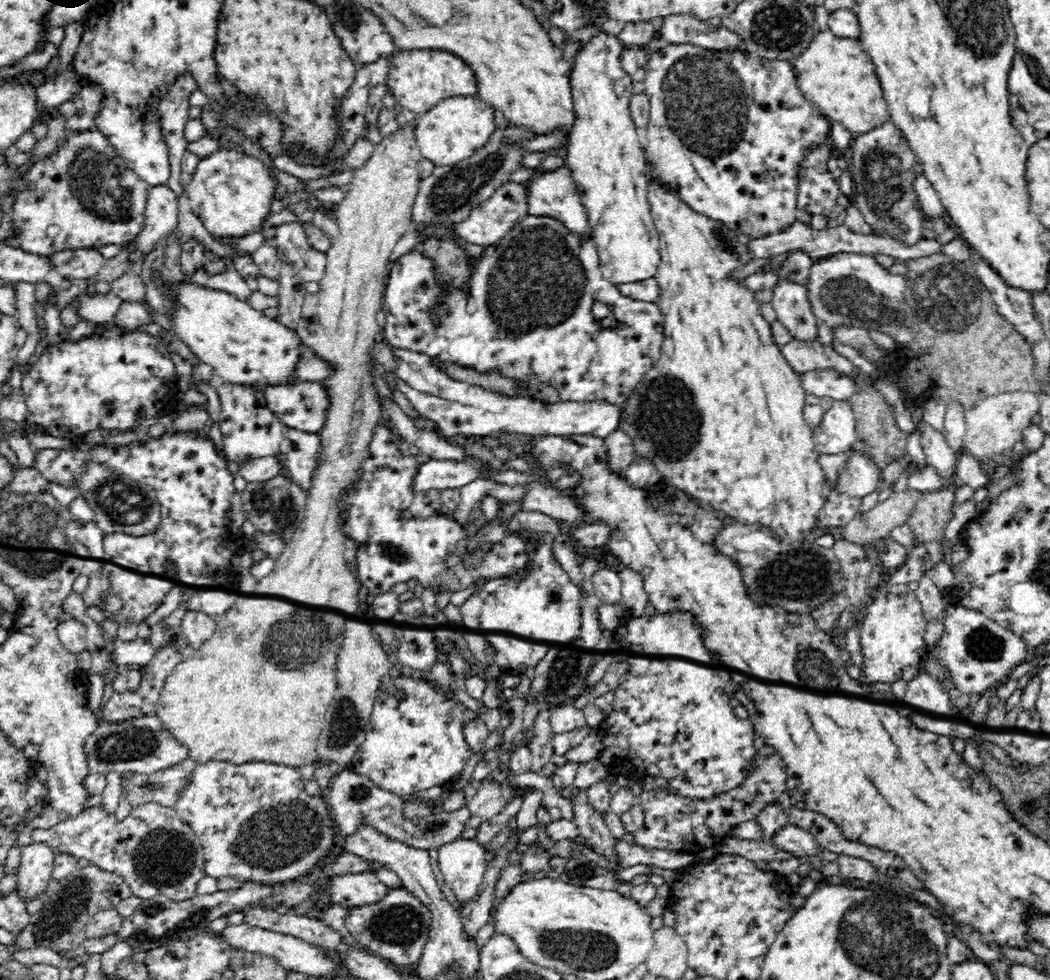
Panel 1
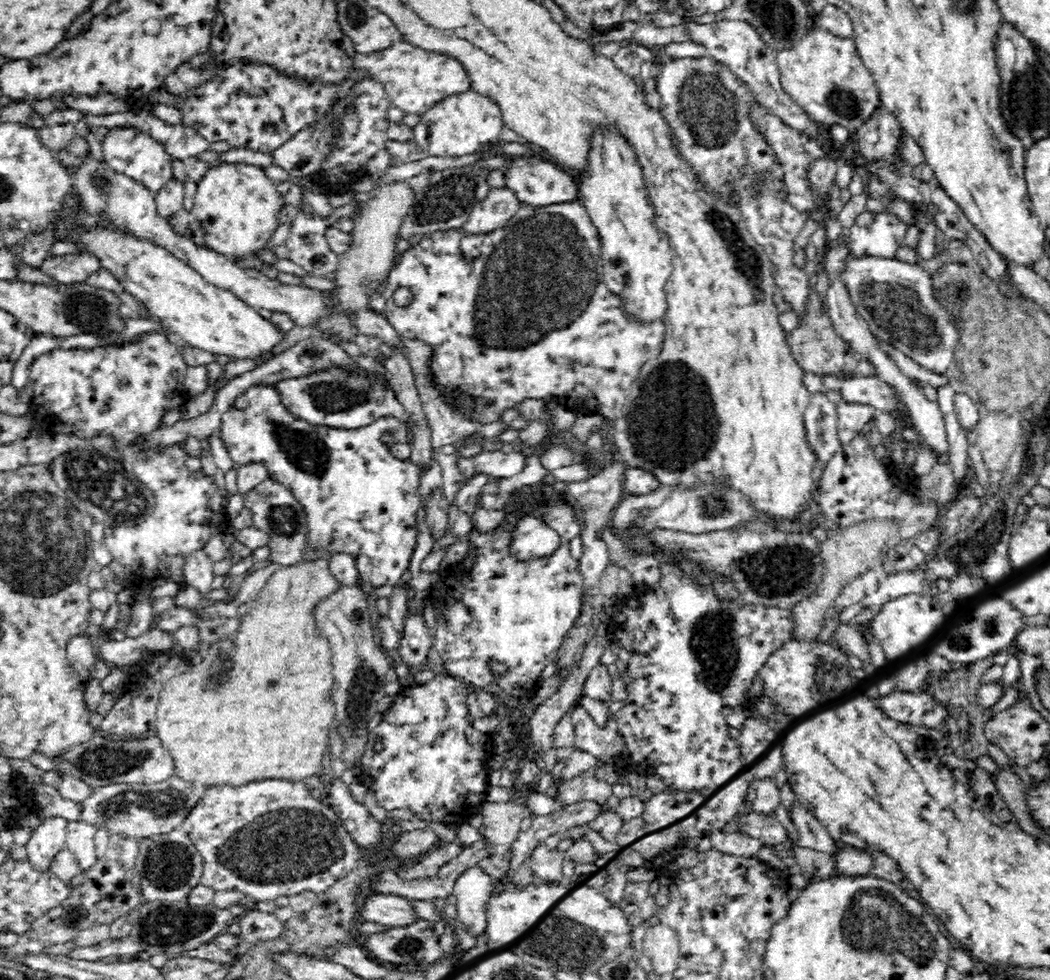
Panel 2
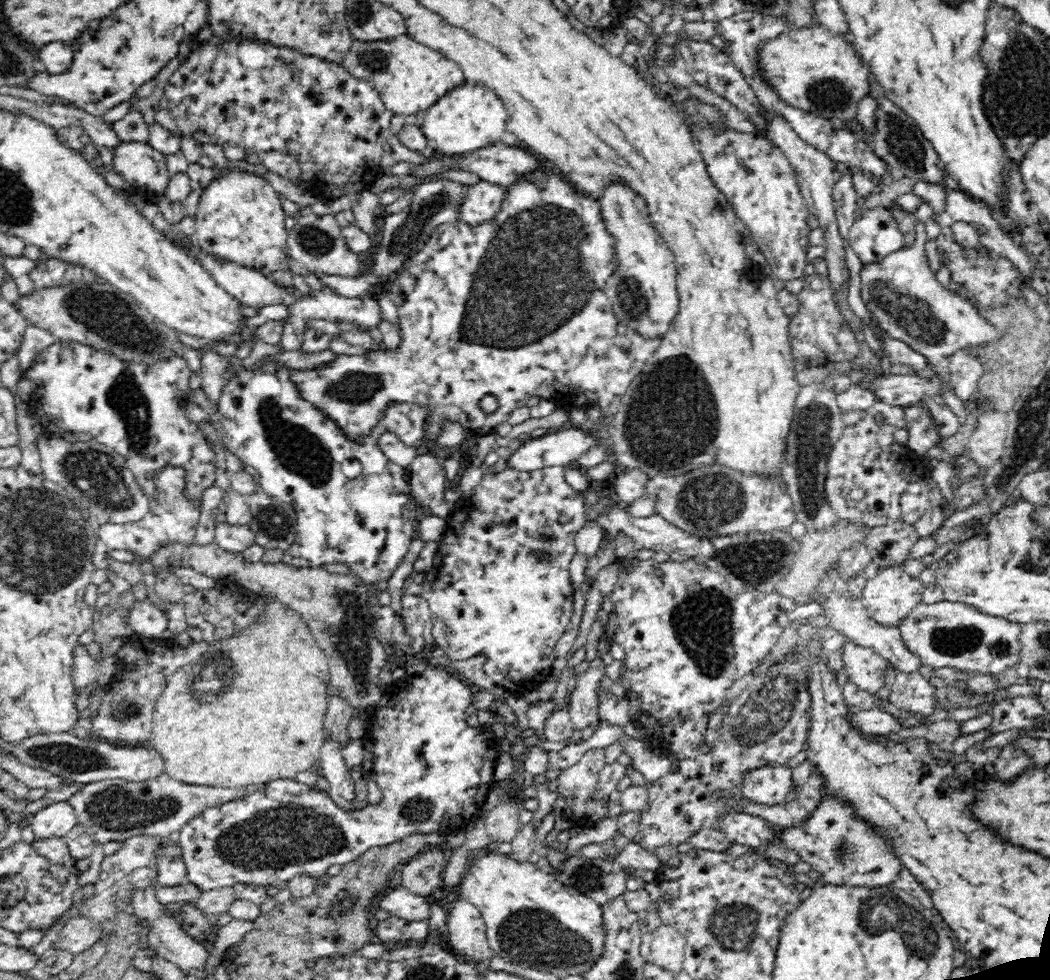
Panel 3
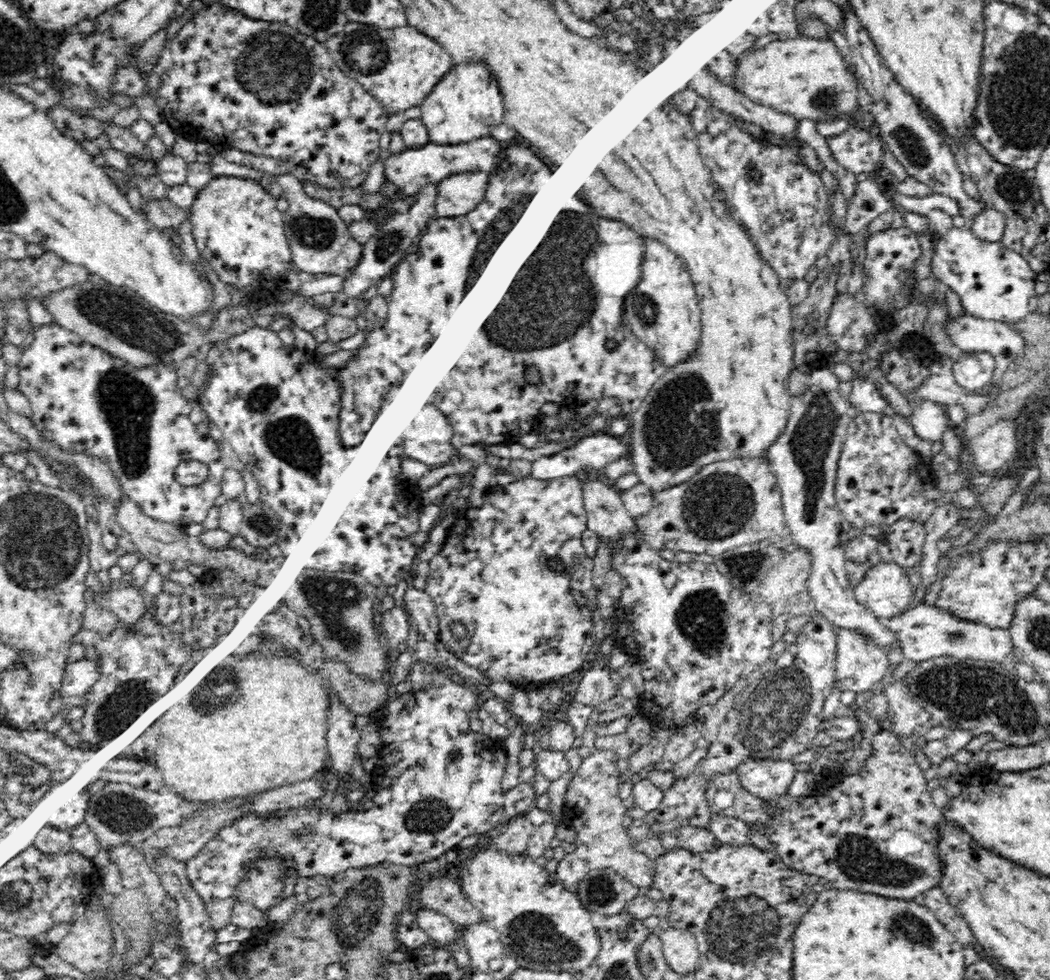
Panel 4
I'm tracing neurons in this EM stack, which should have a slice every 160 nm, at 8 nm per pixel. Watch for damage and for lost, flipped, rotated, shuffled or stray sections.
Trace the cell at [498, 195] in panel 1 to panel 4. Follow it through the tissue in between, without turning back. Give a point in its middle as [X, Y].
[457, 196]

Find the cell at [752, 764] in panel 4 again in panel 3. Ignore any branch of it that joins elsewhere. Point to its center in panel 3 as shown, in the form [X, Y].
[769, 784]

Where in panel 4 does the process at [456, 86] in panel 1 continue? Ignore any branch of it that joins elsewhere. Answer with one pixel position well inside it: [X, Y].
[399, 67]

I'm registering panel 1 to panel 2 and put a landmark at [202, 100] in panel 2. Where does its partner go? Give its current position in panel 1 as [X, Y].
[201, 101]

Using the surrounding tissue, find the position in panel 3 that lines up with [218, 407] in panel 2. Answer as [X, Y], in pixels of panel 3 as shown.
[216, 405]

